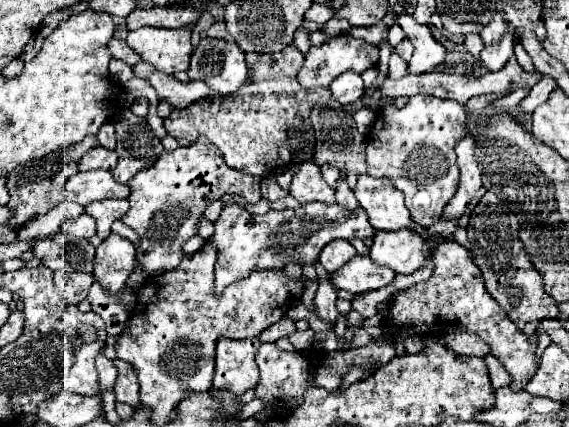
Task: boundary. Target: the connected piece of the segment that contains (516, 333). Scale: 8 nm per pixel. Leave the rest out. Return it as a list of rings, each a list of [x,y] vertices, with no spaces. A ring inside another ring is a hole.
[[[447,238],[437,246],[435,270],[431,280],[397,294],[389,304],[387,318],[391,322],[387,322],[388,330],[391,331],[389,342],[395,344],[397,356],[405,356],[403,342],[409,336],[419,336],[427,340],[441,338],[449,332],[449,328],[467,328],[475,332],[491,348],[491,354],[505,366],[505,370],[511,376],[509,388],[513,392],[525,388],[539,368],[535,354],[539,332],[527,336],[517,328],[517,324],[507,316],[507,312],[497,304],[497,300],[485,290],[481,270],[473,264],[469,250],[455,238]]]

